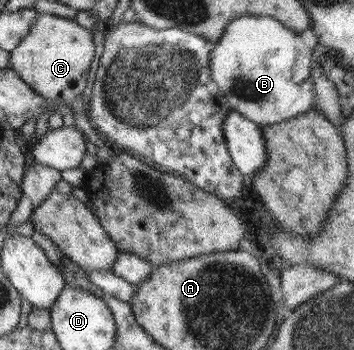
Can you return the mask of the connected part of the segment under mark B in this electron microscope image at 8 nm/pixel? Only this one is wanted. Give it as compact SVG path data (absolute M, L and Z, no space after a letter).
M243 16L233 20L225 28L219 42L215 42L209 63L211 63L211 79L219 85L232 110L260 126L279 124L295 116L301 116L303 112L309 112L316 104L315 96L313 96L314 81L309 75L312 70L311 64L313 64L312 48L302 41L298 31L284 26L275 18Z

